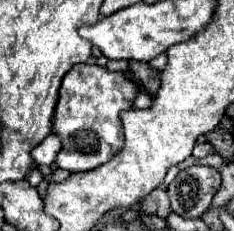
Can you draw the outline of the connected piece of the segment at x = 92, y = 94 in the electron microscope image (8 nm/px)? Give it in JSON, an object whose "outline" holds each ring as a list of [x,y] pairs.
{"outline":[[[86,63],[72,67],[62,79],[60,99],[54,113],[54,133],[62,139],[62,151],[56,157],[58,167],[78,173],[110,161],[124,143],[120,113],[134,107],[138,93],[140,85],[122,71],[108,71],[106,67]]]}

